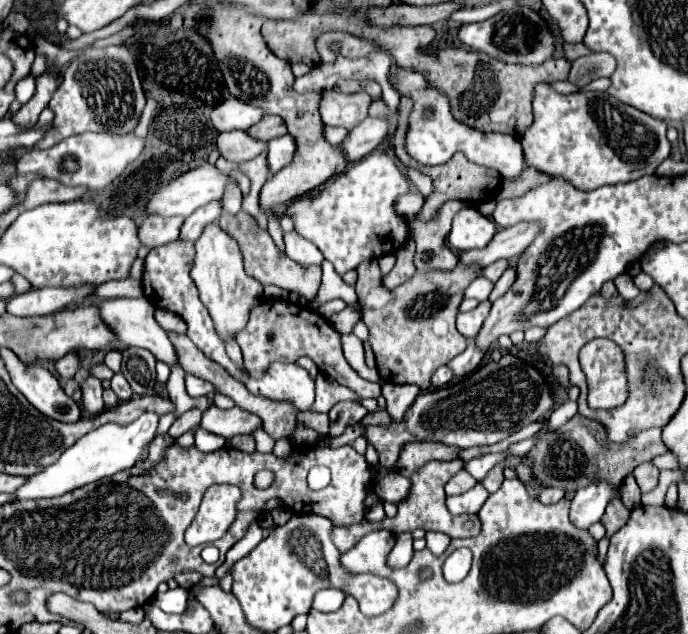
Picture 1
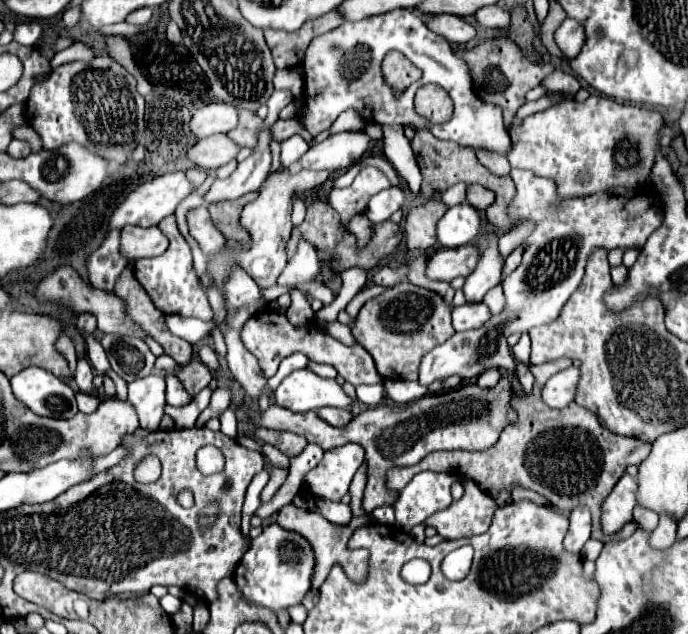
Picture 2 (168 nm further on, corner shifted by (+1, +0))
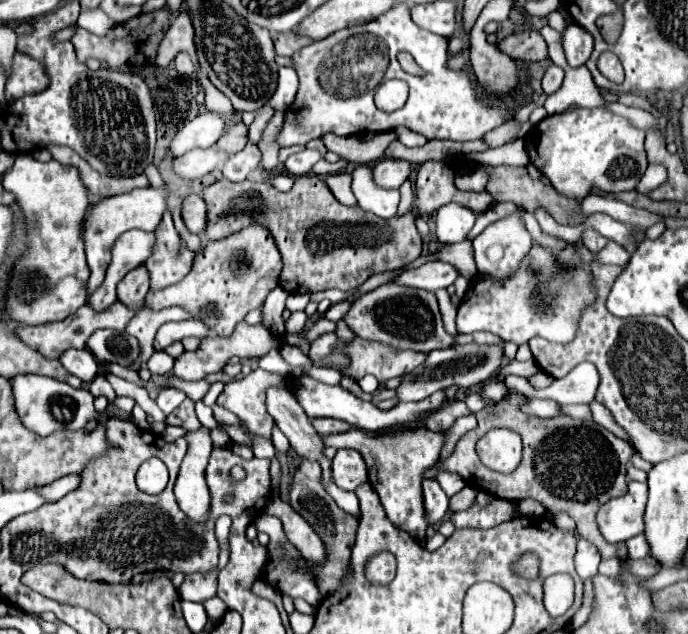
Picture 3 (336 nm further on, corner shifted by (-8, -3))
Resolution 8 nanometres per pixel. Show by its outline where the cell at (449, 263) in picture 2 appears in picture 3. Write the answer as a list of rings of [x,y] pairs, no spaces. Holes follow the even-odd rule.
[[[436,261],[436,263],[424,263],[422,267],[416,267],[416,269],[402,269],[402,273],[398,273],[392,279],[392,283],[424,289],[424,291],[436,291],[452,285],[456,277],[458,277],[458,271],[452,265]]]

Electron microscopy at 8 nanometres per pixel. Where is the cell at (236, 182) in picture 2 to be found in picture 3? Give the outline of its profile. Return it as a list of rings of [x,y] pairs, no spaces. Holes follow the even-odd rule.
[[[278,111],[274,117],[272,117],[272,121],[268,123],[268,127],[264,129],[264,133],[262,133],[262,141],[258,143],[258,147],[260,147],[260,151],[262,151],[262,161],[260,161],[260,165],[262,165],[262,169],[264,169],[264,173],[276,173],[276,167],[280,165],[280,161],[278,161],[278,149],[280,149],[280,145],[276,143],[276,135],[278,135],[278,131],[280,131],[280,127],[282,127],[282,121],[284,121],[284,113],[282,111]]]

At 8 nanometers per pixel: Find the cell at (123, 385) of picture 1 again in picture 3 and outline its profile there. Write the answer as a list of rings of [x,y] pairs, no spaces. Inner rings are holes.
[[[96,375],[96,379],[92,379],[92,383],[88,385],[88,389],[90,389],[90,393],[92,393],[94,397],[104,395],[108,401],[114,401],[114,399],[116,399],[114,389],[112,389],[112,385],[106,381],[104,375]]]

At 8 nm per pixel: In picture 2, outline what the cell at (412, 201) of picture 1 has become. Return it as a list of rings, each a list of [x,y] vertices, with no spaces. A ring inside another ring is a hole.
[[[387,188],[387,190],[375,194],[369,200],[369,206],[367,206],[365,214],[373,224],[379,224],[379,222],[385,222],[393,212],[403,210],[405,204],[407,204],[407,192],[405,190]]]

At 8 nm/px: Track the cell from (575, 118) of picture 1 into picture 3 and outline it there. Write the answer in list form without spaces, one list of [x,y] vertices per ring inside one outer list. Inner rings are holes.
[[[604,107],[548,115],[530,131],[530,161],[562,195],[584,197],[592,187],[606,193],[632,191],[648,167],[644,131]]]

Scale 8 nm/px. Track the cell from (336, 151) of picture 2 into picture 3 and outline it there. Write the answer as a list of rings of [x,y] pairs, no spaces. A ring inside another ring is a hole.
[[[304,149],[304,151],[298,151],[298,153],[290,155],[290,157],[286,159],[286,163],[284,163],[284,169],[286,169],[290,175],[294,175],[294,177],[308,175],[310,169],[312,169],[312,165],[314,165],[316,161],[320,161],[320,159],[322,159],[322,157],[320,157],[318,151],[314,151],[314,149]]]

